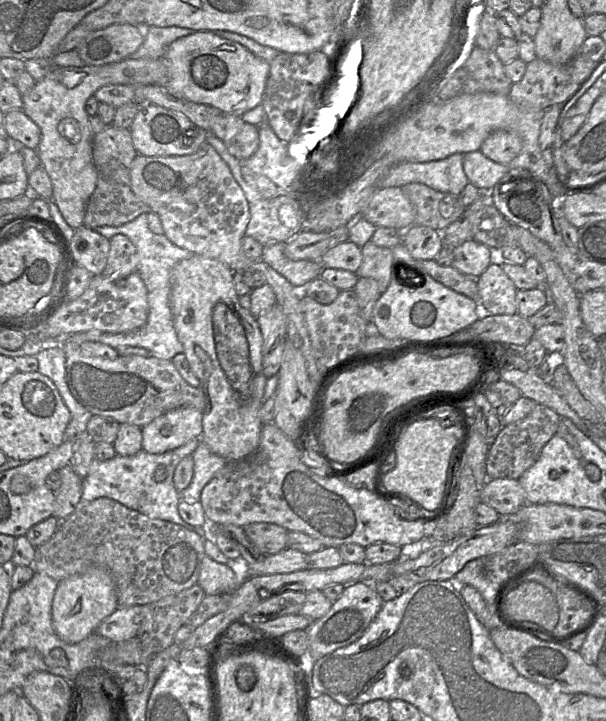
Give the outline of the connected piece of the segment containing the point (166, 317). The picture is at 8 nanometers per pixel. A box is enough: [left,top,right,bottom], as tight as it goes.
[68,213,195,360]

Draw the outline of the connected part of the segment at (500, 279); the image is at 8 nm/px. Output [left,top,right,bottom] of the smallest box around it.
[476,263,517,315]

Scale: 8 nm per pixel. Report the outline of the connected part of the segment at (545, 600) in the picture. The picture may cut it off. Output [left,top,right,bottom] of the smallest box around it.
[499,581,559,631]

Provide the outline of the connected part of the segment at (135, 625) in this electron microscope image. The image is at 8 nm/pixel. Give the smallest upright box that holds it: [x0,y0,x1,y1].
[96,605,143,642]

